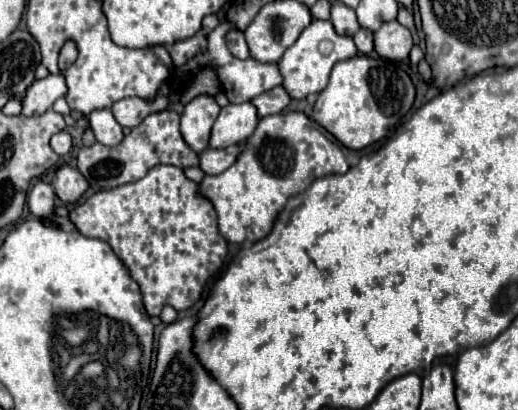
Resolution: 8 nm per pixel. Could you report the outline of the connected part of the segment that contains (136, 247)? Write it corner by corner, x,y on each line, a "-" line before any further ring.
159,164
137,182
95,192
69,212
69,220
83,236
99,238
113,248
139,284
149,316
159,316
163,306
173,306
175,310
191,308
199,300
207,278
221,268
227,254
227,242
219,234
213,204
203,204
199,184
175,166

